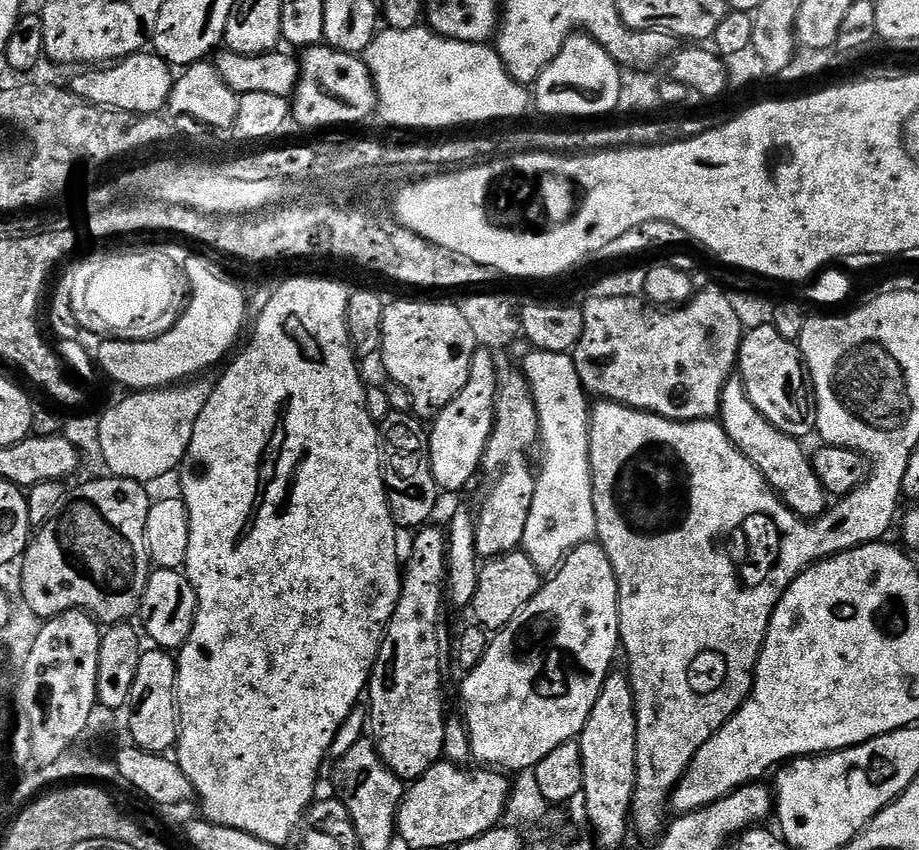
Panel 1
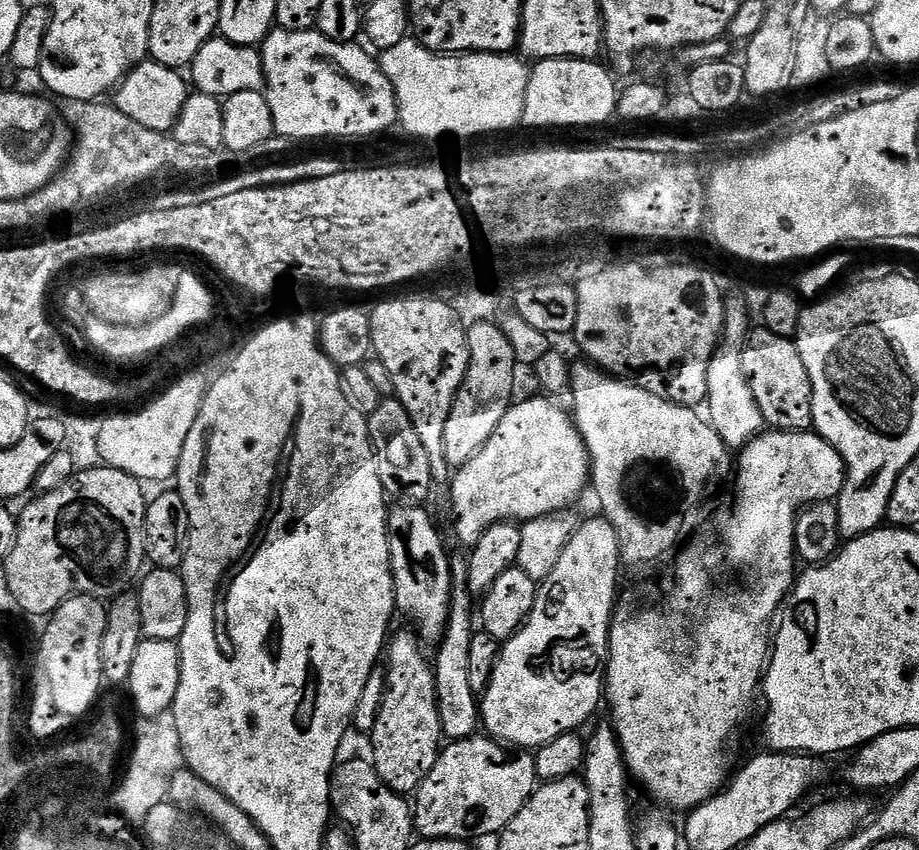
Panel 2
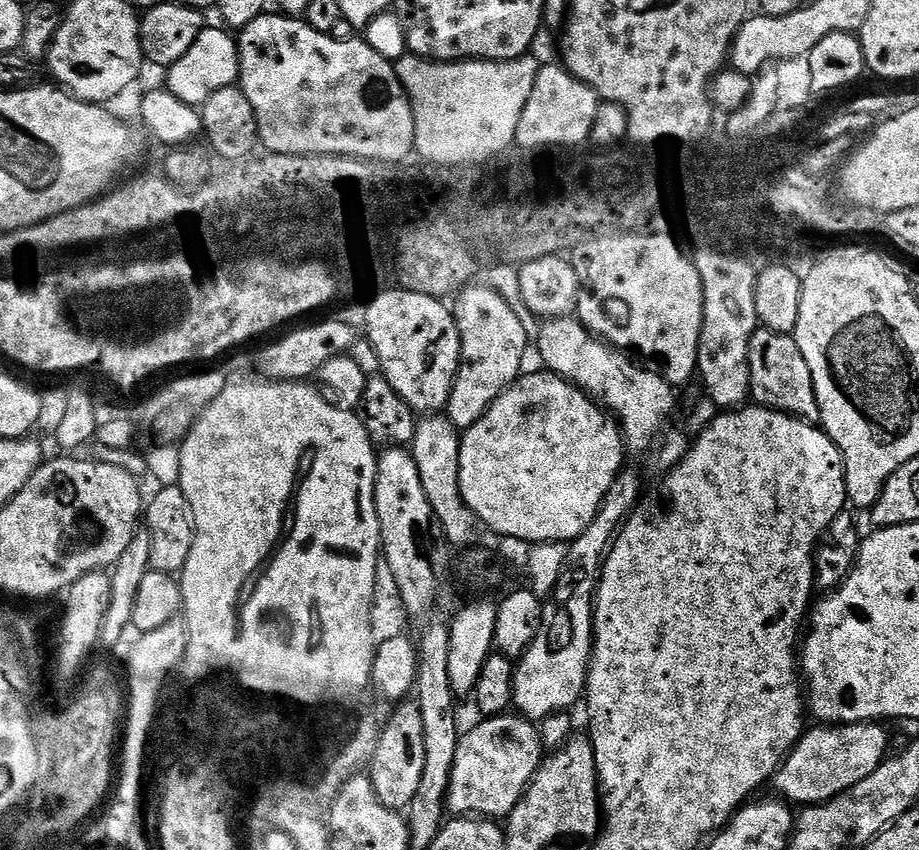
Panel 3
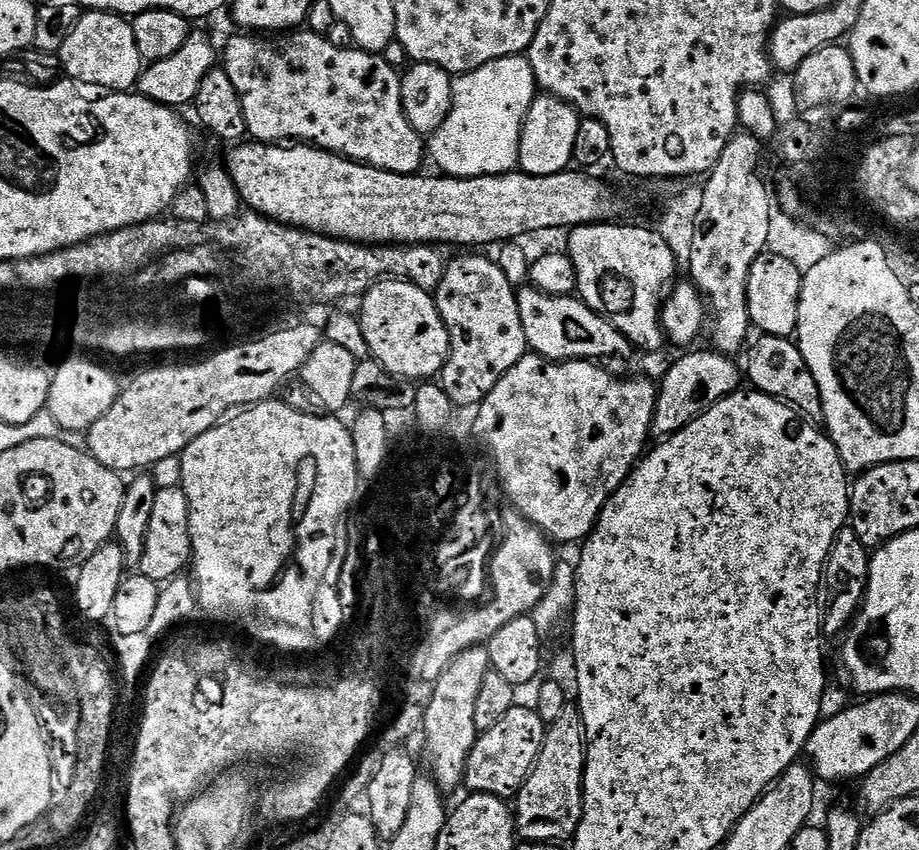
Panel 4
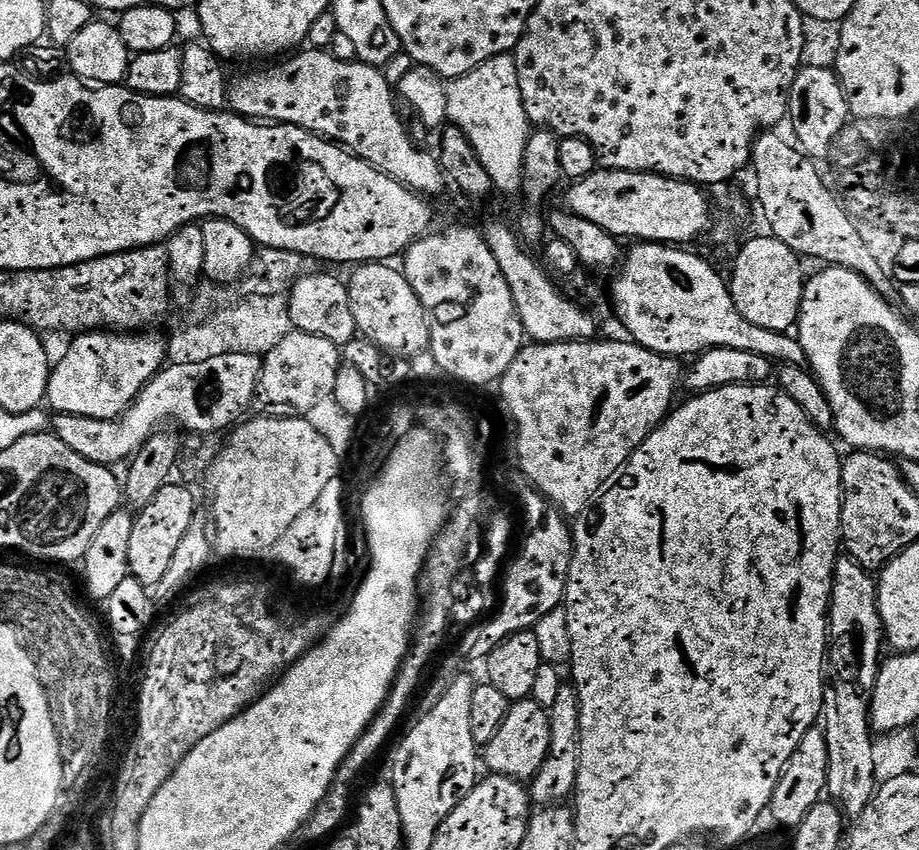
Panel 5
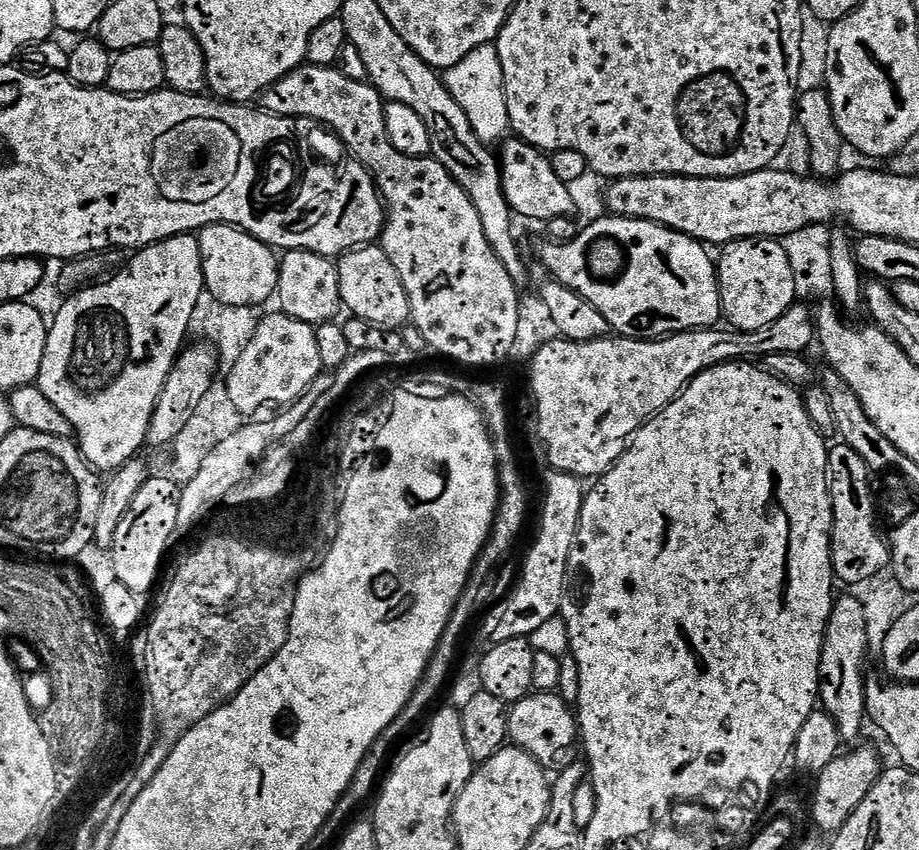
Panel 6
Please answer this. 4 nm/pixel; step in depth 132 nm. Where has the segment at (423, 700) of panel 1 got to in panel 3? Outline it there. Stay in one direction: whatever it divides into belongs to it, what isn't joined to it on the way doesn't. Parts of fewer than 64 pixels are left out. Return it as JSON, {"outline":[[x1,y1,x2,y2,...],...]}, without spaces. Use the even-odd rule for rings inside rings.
{"outline":[[400,702,393,707,392,717,378,743,374,760,366,769,371,778,378,802,387,808,407,809,414,794,418,794,418,782,422,782,422,766,426,766,426,740,422,734,422,710,415,702]]}

